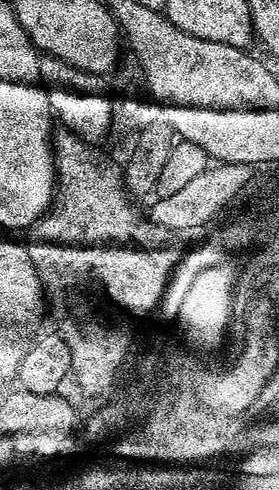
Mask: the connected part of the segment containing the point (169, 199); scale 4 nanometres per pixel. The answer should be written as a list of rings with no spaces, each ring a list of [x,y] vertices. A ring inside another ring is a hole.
[[[216,163],[206,167],[187,187],[174,191],[174,195],[157,196],[152,205],[150,221],[165,225],[168,229],[200,229],[207,221],[215,222],[219,212],[229,208],[254,177],[253,170],[247,165]]]

